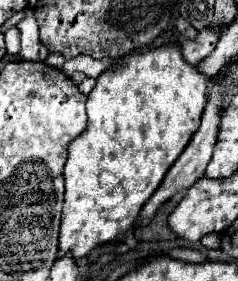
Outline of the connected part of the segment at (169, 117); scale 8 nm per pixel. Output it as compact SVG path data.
M167 44L167 46L155 48L155 50L147 50L147 52L141 52L141 54L125 56L123 60L117 62L117 66L111 66L107 72L103 72L103 76L97 78L97 84L95 84L95 88L93 88L93 92L89 94L89 100L87 100L89 126L69 146L69 158L67 158L67 164L65 164L65 204L63 204L63 218L61 218L61 230L59 230L59 252L57 252L59 256L57 258L61 258L61 256L65 256L65 254L71 252L71 258L81 260L81 258L89 256L89 252L93 248L111 242L119 234L129 232L129 228L135 222L135 218L139 216L139 210L143 208L143 204L159 188L163 176L173 166L173 162L179 158L179 154L185 150L185 146L189 144L191 136L199 128L199 122L201 122L201 114L205 110L205 104L207 104L207 80L205 80L205 76L201 76L197 72L195 66L191 66L191 64L187 64L183 60L181 50L179 50L177 44Z

